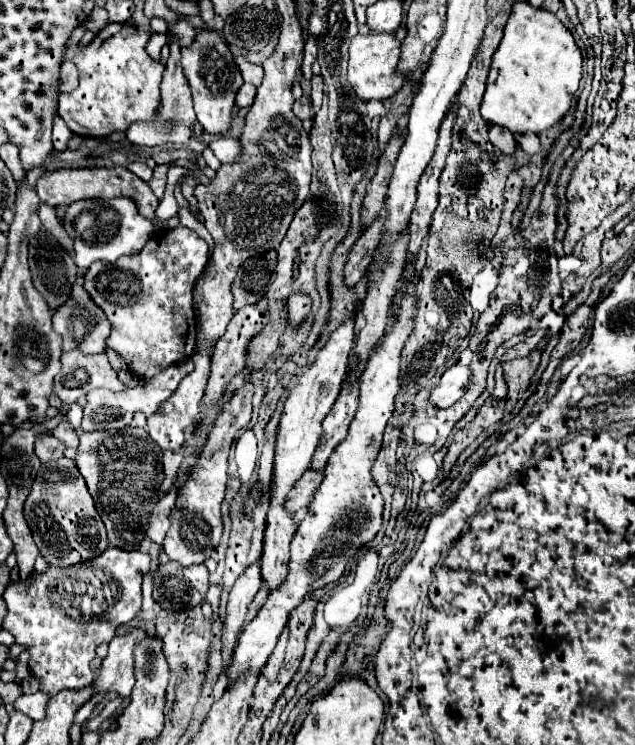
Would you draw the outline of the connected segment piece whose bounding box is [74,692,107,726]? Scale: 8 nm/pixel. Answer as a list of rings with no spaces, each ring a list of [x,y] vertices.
[[[107,692],[96,694],[92,699],[90,699],[82,707],[80,707],[75,715],[74,724],[78,724],[81,726],[83,722],[85,722],[85,720],[90,717],[95,706],[103,700],[106,694]]]

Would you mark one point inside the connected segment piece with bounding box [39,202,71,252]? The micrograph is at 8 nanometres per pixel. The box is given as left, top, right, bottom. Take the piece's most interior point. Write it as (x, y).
(47, 214)

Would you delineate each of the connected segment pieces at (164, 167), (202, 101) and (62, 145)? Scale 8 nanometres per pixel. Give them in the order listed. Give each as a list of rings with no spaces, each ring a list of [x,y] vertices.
[[[159,164],[159,166],[153,170],[153,178],[149,180],[149,186],[151,186],[151,190],[155,192],[157,198],[163,198],[165,184],[167,184],[167,170],[169,170],[169,164]]]
[[[197,28],[193,44],[181,48],[181,64],[183,64],[183,74],[193,92],[197,122],[203,126],[205,132],[215,132],[215,134],[225,132],[231,124],[231,110],[235,106],[235,94],[243,86],[241,72],[233,60],[233,54],[227,42],[223,42],[219,32],[215,30]]]
[[[55,114],[55,118],[53,118],[53,138],[51,138],[55,150],[67,150],[67,140],[71,136],[73,136],[73,132],[67,128],[63,118],[59,114]]]

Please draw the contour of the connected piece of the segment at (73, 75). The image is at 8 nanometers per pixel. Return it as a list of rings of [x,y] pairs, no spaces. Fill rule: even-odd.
[[[63,62],[61,72],[59,72],[59,94],[63,91],[74,90],[79,84],[77,66],[73,62]]]

